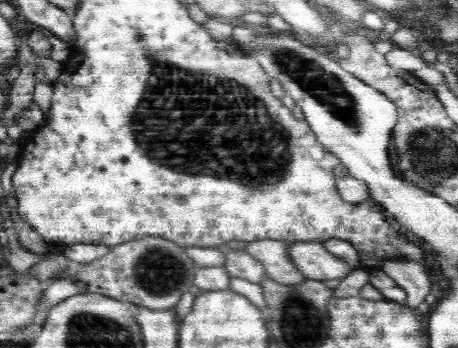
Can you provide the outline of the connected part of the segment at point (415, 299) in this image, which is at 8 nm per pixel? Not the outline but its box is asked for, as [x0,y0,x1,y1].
[383,260,432,308]

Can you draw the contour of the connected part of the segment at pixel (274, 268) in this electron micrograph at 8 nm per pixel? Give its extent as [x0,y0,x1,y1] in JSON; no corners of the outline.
[245,239,306,288]

